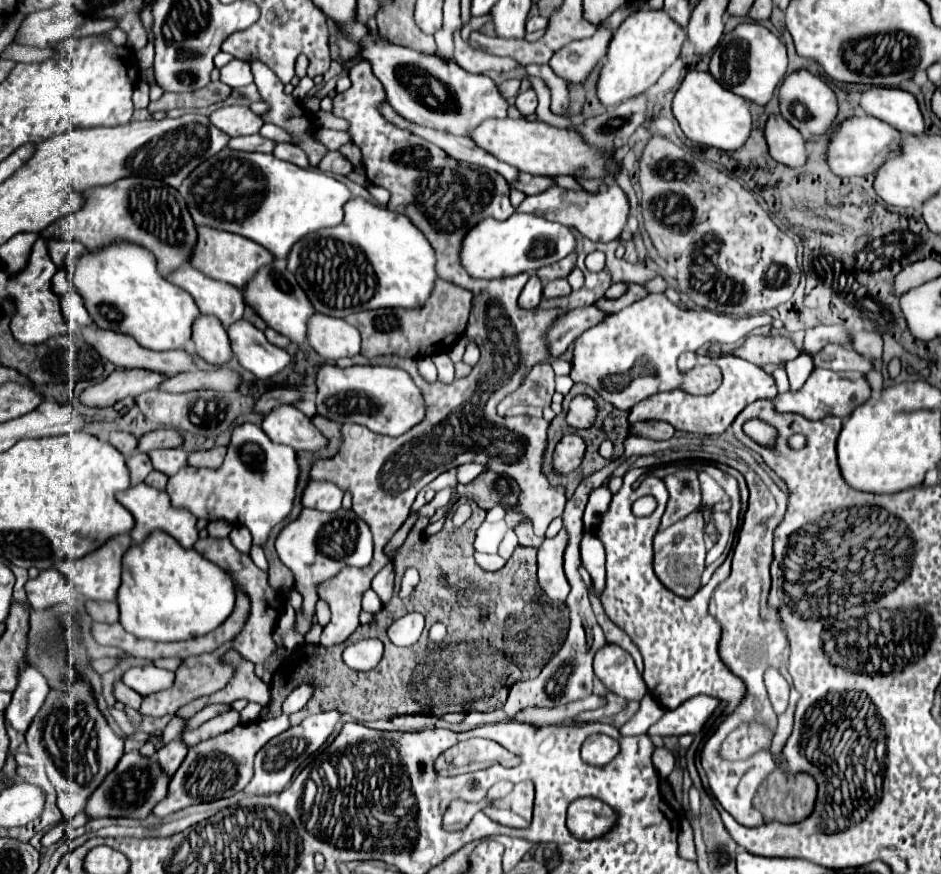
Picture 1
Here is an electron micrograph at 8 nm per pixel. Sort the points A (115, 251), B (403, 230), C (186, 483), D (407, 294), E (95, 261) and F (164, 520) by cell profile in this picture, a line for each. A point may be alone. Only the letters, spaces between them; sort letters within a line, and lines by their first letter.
A E
B D
C
F

